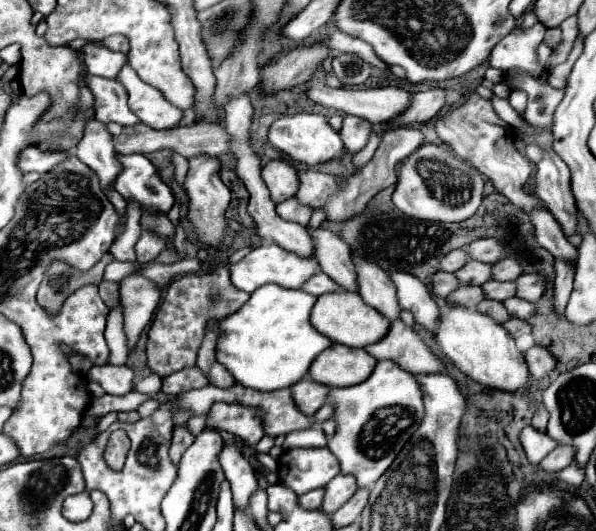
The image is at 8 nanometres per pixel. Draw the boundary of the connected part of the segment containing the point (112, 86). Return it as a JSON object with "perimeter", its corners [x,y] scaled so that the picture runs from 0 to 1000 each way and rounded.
{"perimeter":[[[143,143],[143,162],[156,173],[159,185],[159,222],[183,234],[200,230],[203,237],[230,234],[233,222],[213,200],[213,173],[196,151],[169,143]]]}

